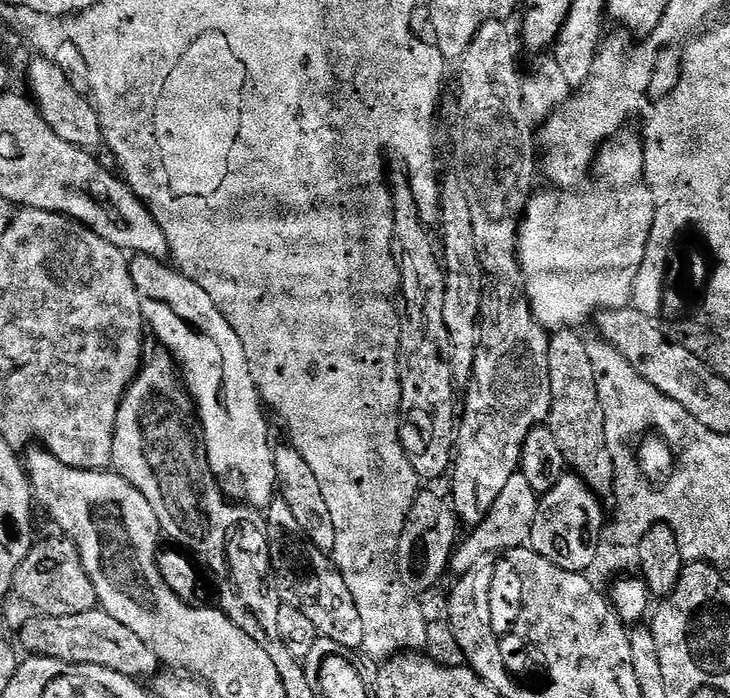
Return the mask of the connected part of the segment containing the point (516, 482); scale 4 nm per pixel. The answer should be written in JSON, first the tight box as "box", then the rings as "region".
{"box":[450,474,538,578],"region":[[[517,474],[510,478],[510,482],[503,487],[502,494],[494,502],[493,508],[481,524],[473,527],[468,532],[469,536],[457,543],[450,565],[450,572],[453,577],[459,578],[468,572],[473,572],[479,564],[489,558],[496,558],[499,552],[508,552],[511,548],[519,549],[529,543],[531,527],[534,524],[535,512],[538,503],[538,495],[530,488],[526,478]]]}

